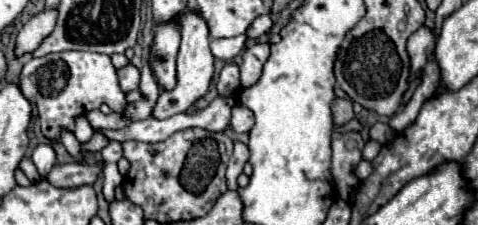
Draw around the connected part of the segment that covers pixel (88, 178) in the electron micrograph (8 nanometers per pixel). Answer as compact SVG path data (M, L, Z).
M57 164L47 174L47 180L57 188L77 188L83 184L93 184L101 172L101 164Z

